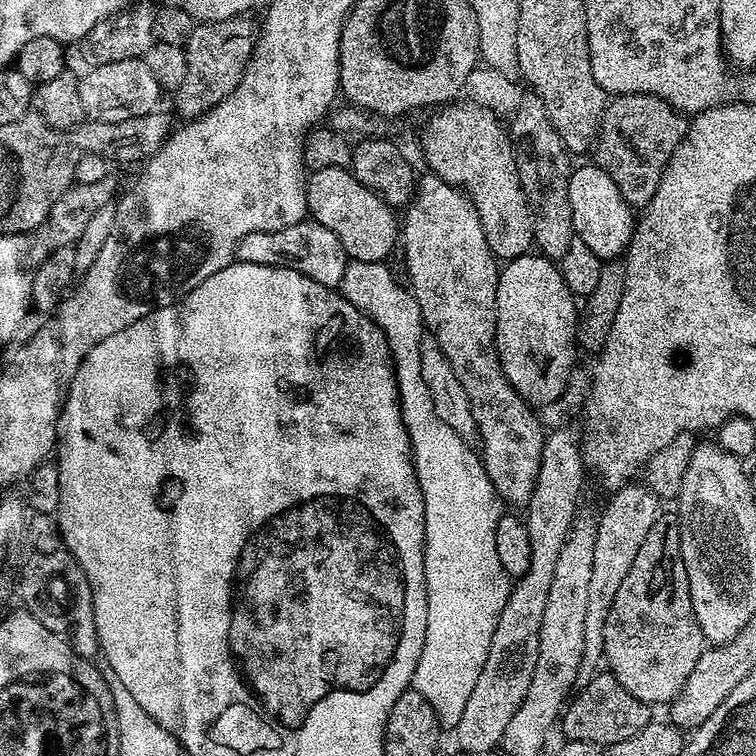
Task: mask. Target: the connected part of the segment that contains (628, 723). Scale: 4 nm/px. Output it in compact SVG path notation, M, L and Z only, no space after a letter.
M607 670L596 673L580 694L567 705L560 720L560 728L562 726L567 741L586 741L605 748L628 741L653 721L653 709L635 699Z

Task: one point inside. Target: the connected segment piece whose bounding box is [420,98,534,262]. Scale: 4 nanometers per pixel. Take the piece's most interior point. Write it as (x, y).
(465, 145)

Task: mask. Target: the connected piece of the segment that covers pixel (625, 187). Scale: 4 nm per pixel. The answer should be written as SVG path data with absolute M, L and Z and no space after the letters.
M626 94L607 101L600 132L594 145L594 163L606 170L618 186L622 198L633 209L647 208L654 190L658 190L660 174L670 162L680 140L688 132L685 113L671 108L666 101L650 94Z

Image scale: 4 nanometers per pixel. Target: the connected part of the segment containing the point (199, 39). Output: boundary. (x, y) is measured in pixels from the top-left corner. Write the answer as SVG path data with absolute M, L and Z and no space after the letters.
M235 16L225 20L206 20L193 27L188 43L183 45L186 54L186 78L174 94L177 117L195 120L206 110L218 106L242 82L242 74L252 57L256 45L258 24L248 16Z

